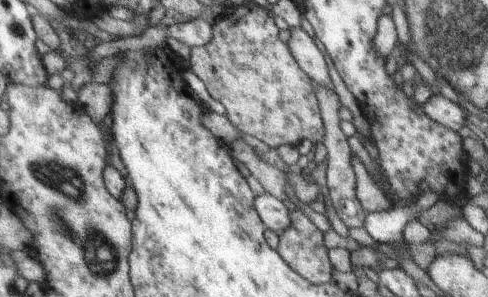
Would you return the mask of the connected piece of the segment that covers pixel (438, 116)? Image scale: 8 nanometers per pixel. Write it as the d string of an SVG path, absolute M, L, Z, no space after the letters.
M430 96L424 104L420 106L425 116L435 121L443 128L458 131L465 122L465 114L461 112L461 108L441 96Z

